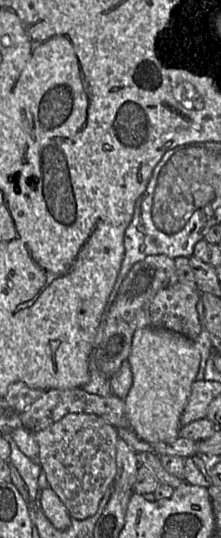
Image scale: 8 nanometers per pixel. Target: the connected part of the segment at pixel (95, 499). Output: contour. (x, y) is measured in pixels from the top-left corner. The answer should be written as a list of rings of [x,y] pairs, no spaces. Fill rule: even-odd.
[[[68,413],[49,427],[35,432],[34,437],[39,446],[38,463],[45,473],[49,487],[63,502],[70,517],[84,520],[93,516],[116,476],[116,445],[119,440],[117,429],[95,414]]]

